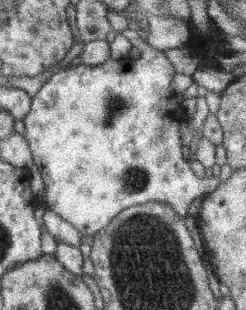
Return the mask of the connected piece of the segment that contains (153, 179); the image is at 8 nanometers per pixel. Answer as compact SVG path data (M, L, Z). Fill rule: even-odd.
M145 42L145 47L139 47L139 49L145 49L145 55L135 58L125 58L115 60L110 58L109 60L101 63L99 66L91 66L88 64L82 64L75 62L69 65L67 68L62 69L58 73L55 73L49 78L40 88L39 91L32 96L31 107L29 113L22 119L25 125L25 136L29 144L34 164L40 167L42 180L45 184L45 205L47 210L59 215L65 221L68 221L73 227L77 228L82 235L94 235L98 231L101 231L104 227L107 227L112 219L121 211L125 209L142 205L148 202L160 202L171 206L177 215L180 215L183 219L188 213L189 205L195 199L203 198L208 193L211 193L220 184L219 178L212 176L207 178L199 178L193 170L190 168L190 162L183 158L181 154L181 132L179 132L180 125L185 121L189 122L192 126L193 135L198 129L202 130L205 123L205 118L209 112L207 107L207 101L204 97L197 97L197 110L192 117L187 116L185 108L182 106L182 99L171 88L171 79L176 74L169 59L165 56L164 51L149 47Z

